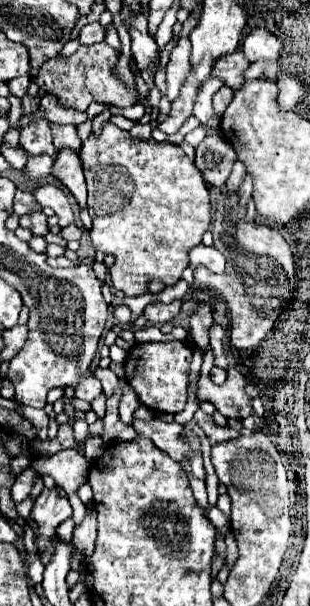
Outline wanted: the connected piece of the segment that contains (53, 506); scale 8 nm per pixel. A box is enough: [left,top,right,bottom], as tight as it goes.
[31,489,73,553]

